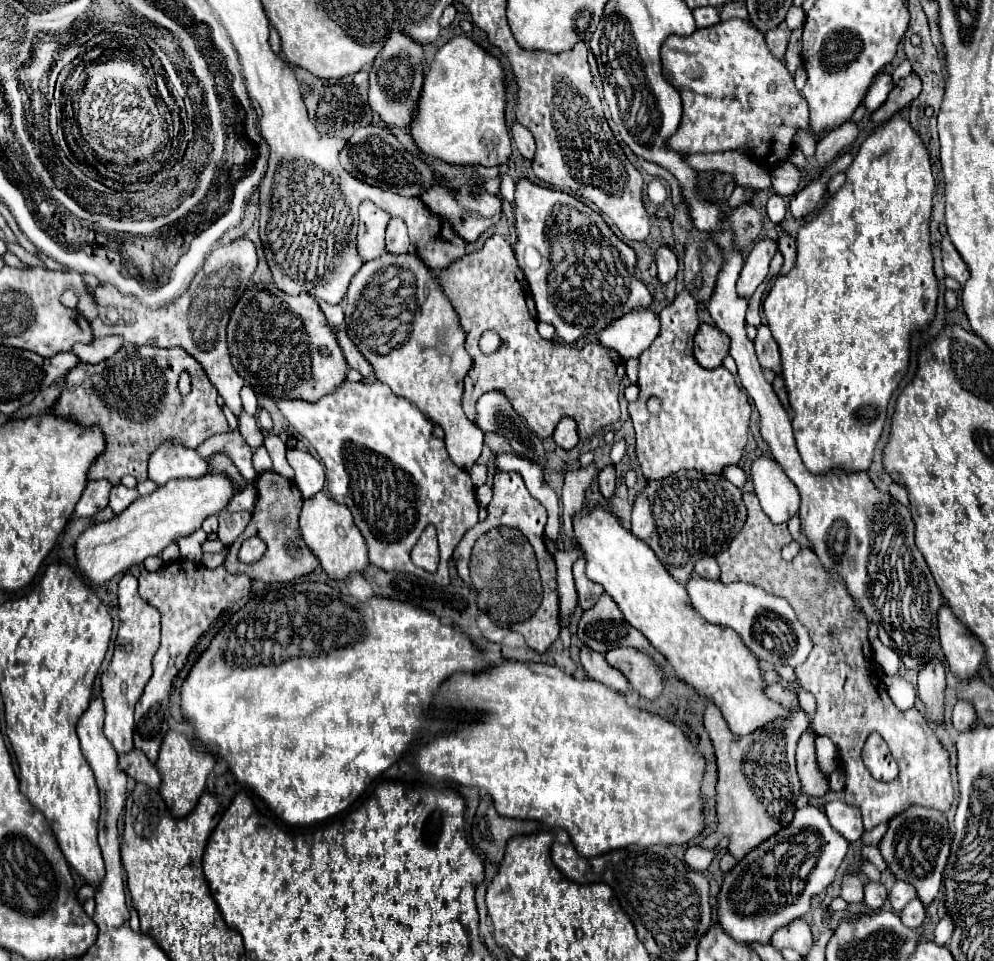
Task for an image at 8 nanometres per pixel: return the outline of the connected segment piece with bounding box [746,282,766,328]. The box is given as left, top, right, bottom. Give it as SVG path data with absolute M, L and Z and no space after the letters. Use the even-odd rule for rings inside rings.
M766 282L762 286L758 286L758 290L754 292L754 296L748 300L748 312L746 312L746 322L750 326L760 326L762 320L760 320L760 302L764 298L764 292L766 292Z

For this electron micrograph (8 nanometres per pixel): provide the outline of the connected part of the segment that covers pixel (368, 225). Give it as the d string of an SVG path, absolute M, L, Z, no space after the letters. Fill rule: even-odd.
M366 200L360 204L358 218L358 236L356 236L356 252L362 262L372 262L384 252L384 230L390 216L374 202Z

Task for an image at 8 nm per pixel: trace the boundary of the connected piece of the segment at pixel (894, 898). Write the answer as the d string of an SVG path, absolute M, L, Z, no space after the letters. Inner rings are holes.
M896 882L890 890L890 904L894 908L896 914L900 914L904 910L904 906L916 896L914 886L910 886L908 882Z

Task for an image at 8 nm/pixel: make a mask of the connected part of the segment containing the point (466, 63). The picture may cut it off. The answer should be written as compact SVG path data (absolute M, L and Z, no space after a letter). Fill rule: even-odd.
M456 36L438 48L432 66L426 72L422 94L414 112L414 124L410 126L412 140L424 156L442 160L446 164L502 166L510 156L510 136L504 120L504 104L504 72L500 62L470 38Z

